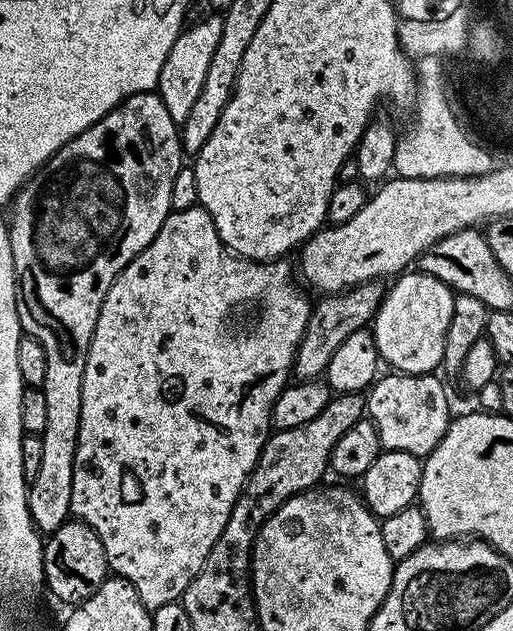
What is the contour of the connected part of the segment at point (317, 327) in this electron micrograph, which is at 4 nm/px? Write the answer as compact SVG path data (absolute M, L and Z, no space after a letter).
M379 282L358 284L355 288L346 288L344 292L327 294L322 297L320 304L316 303L311 309L311 317L307 323L305 334L299 343L299 355L295 357L293 376L296 381L317 380L326 373L329 358L357 330L367 328L375 318L380 302L386 296L384 285Z

